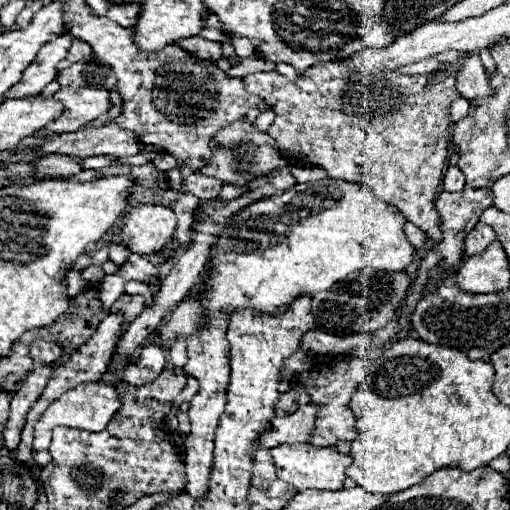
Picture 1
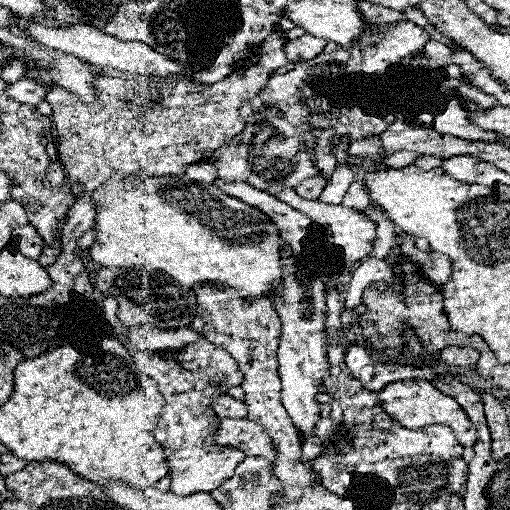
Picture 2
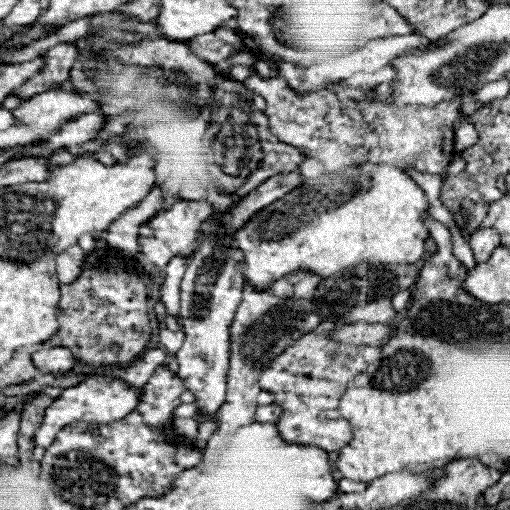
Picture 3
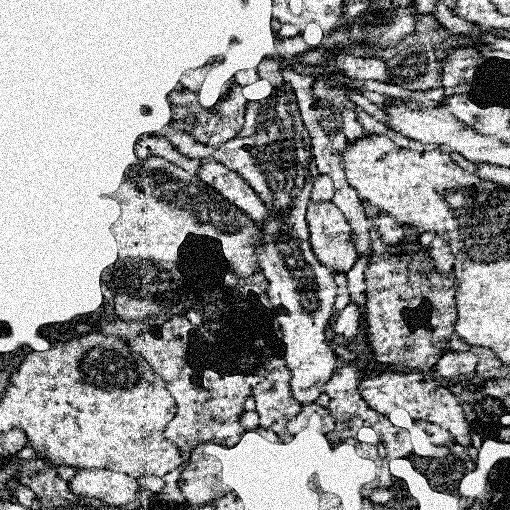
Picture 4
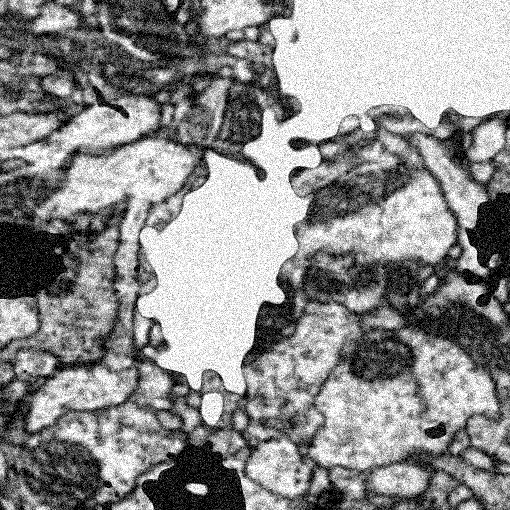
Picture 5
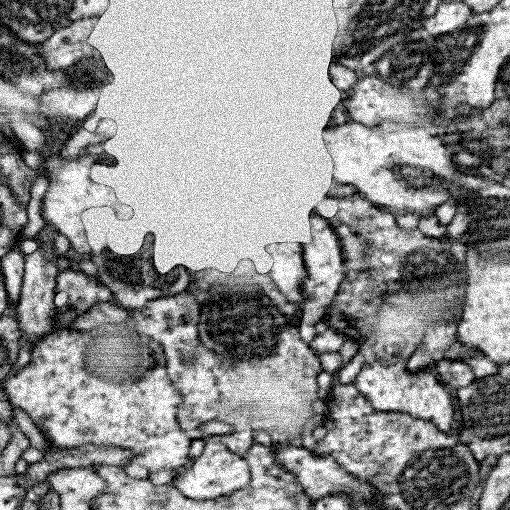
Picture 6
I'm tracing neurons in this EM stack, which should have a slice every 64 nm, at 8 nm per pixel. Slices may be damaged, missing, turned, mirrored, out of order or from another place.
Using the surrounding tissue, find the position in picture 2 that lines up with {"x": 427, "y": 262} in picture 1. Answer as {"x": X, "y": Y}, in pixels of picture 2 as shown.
{"x": 82, "y": 262}

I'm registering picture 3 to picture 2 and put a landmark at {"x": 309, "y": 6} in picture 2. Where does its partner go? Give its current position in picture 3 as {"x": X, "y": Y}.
{"x": 200, "y": 6}

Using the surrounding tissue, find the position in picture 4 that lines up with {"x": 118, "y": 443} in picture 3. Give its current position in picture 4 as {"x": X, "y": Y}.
{"x": 391, "y": 443}

